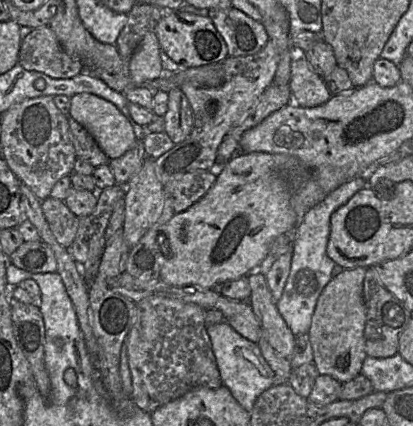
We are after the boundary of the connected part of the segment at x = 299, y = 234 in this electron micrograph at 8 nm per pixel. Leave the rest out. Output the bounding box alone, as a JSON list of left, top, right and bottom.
[276,177,368,336]

